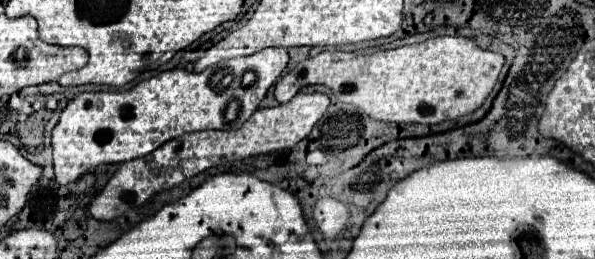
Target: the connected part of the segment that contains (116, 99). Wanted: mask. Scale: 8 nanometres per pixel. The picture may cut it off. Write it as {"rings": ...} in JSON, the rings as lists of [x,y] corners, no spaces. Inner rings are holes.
{"rings":[[[268,47],[248,57],[220,61],[202,73],[186,73],[180,67],[170,69],[122,93],[80,93],[64,107],[52,133],[56,181],[60,185],[68,185],[92,167],[144,157],[184,133],[204,129],[228,131],[242,127],[242,123],[246,123],[258,109],[266,91],[278,81],[286,65],[288,51]],[[248,71],[256,75],[256,81],[244,85],[242,79]]]}

